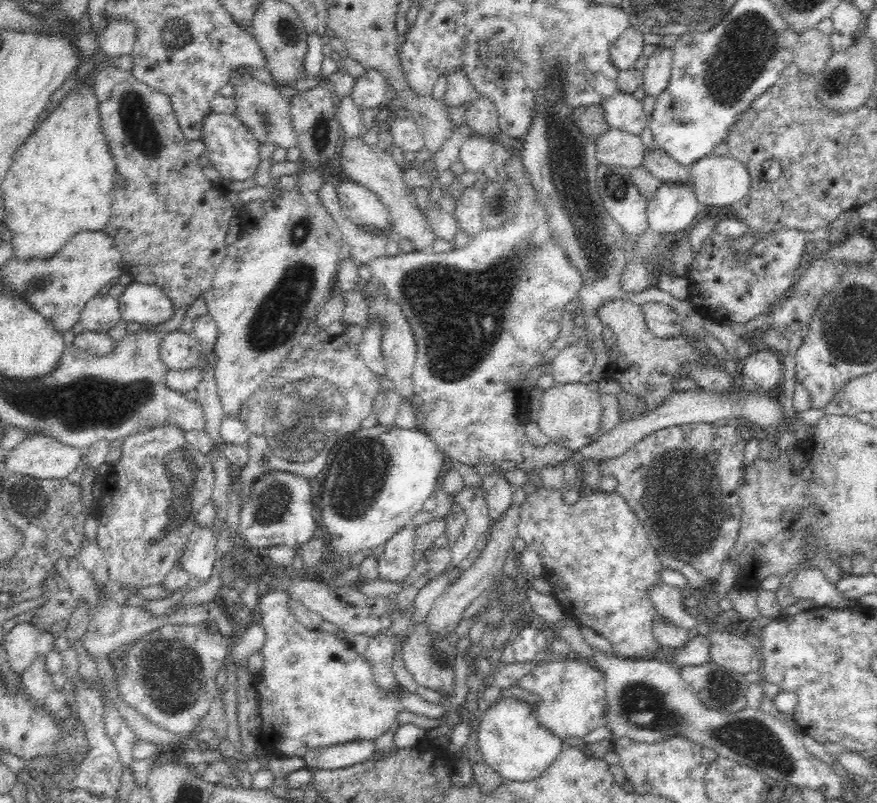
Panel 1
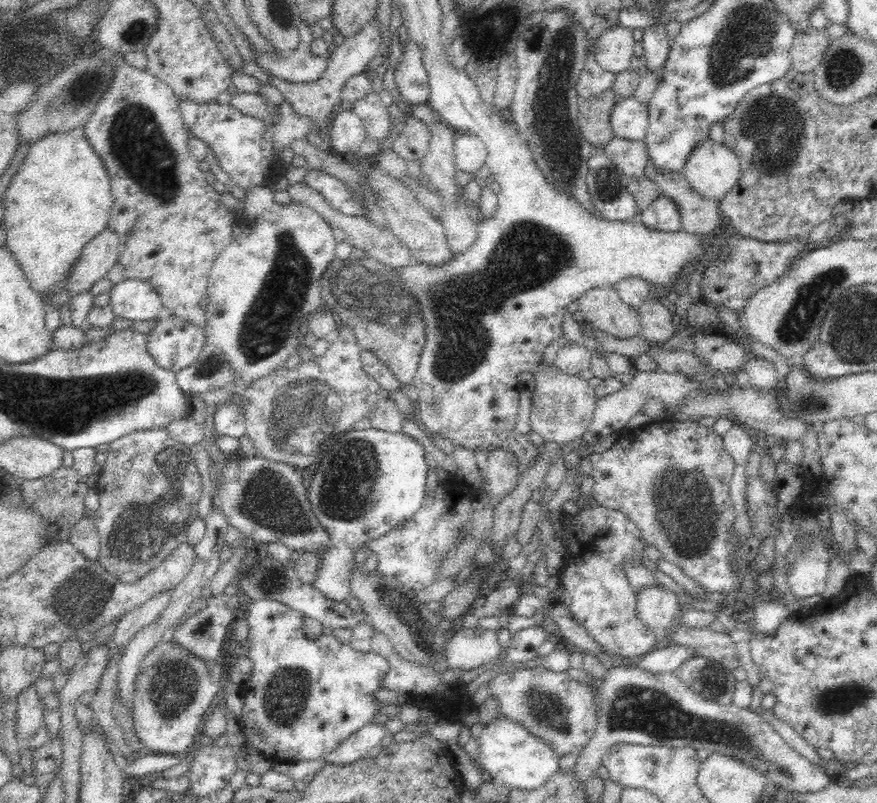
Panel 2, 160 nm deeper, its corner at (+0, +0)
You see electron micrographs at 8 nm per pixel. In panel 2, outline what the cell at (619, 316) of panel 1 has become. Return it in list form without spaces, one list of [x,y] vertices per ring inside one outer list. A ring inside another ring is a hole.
[[[612,286],[594,287],[584,292],[575,302],[584,315],[583,320],[596,328],[618,338],[636,337],[640,332],[640,317],[636,309],[620,301],[619,295]]]

